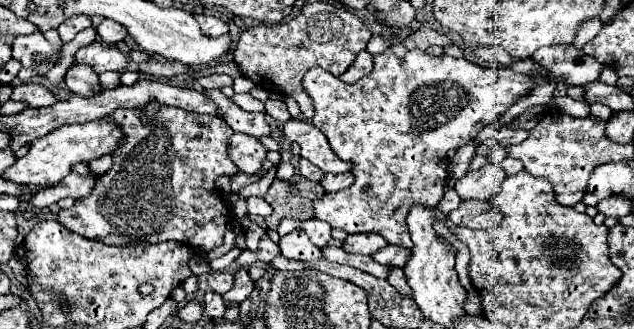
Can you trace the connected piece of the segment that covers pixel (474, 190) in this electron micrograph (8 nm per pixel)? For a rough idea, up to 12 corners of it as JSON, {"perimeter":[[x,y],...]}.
{"perimeter":[[488,163],[456,183],[462,201],[490,201],[504,181]]}

